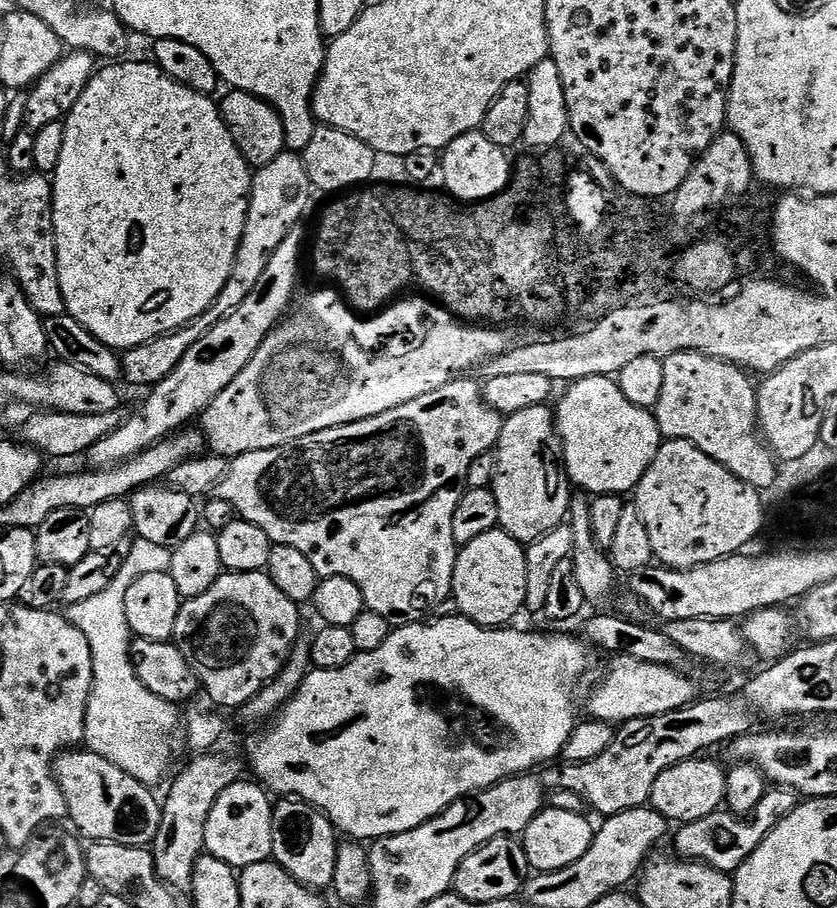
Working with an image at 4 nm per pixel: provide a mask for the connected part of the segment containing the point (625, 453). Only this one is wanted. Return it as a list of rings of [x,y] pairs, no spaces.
[[[591,376],[571,381],[567,385],[560,405],[555,405],[556,431],[560,437],[562,464],[573,485],[585,488],[588,494],[628,494],[646,474],[650,462],[658,454],[662,437],[655,415],[649,409],[634,406],[622,394],[619,383],[610,376]]]

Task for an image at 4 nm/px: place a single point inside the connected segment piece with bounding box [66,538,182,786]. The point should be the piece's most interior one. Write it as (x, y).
(133, 729)

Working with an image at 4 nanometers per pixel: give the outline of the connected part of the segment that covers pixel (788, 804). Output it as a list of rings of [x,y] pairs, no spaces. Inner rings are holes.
[[[772,786],[762,798],[762,802],[754,806],[749,816],[735,816],[733,812],[721,810],[714,814],[706,814],[706,818],[698,818],[689,824],[679,825],[675,829],[677,831],[675,855],[708,864],[719,872],[734,874],[742,866],[742,862],[746,862],[746,858],[750,858],[750,854],[758,850],[758,846],[768,837],[770,830],[774,830],[774,826],[778,826],[782,818],[790,815],[801,800],[800,793],[795,792],[793,788]]]

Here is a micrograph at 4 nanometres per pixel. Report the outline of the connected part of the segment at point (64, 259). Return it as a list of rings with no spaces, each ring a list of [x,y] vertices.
[[[124,62],[109,63],[112,64],[109,68],[101,67],[86,86],[86,90],[82,90],[82,98],[78,98],[78,102],[74,102],[70,114],[63,121],[62,158],[58,158],[58,166],[51,177],[51,181],[52,217],[54,218],[54,234],[56,235],[56,253],[58,254],[58,282],[62,286],[62,298],[64,299],[67,315],[79,322],[86,330],[90,330],[90,334],[94,334],[94,338],[98,338],[106,346],[117,350],[127,350],[136,348],[140,344],[149,344],[150,341],[158,339],[159,336],[165,336],[167,332],[174,332],[177,328],[187,328],[191,320],[197,320],[212,305],[214,298],[218,298],[218,294],[222,294],[222,290],[230,278],[230,270],[234,266],[236,251],[240,248],[240,239],[244,233],[244,223],[248,213],[248,194],[252,186],[253,173],[250,171],[248,163],[242,158],[238,146],[234,146],[234,138],[230,138],[230,130],[226,130],[226,122],[220,113],[220,105],[215,99],[212,101],[213,97],[211,95],[195,92],[178,82],[174,82],[154,62],[148,62],[148,64],[120,63]]]

